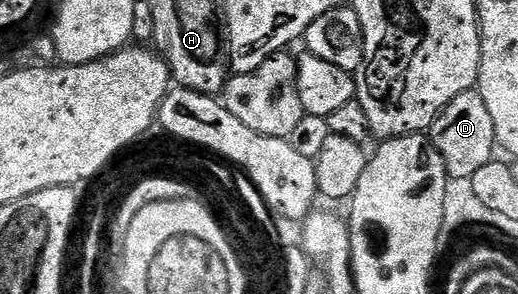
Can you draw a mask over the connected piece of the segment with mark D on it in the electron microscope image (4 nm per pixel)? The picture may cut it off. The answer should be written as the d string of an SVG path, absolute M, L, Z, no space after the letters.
M476 88L462 92L462 96L454 96L454 100L446 104L444 111L431 124L430 137L446 164L449 179L452 180L471 180L478 168L493 161L495 154L492 153L497 153L498 150L494 119L486 108L486 100L482 100L480 91Z

